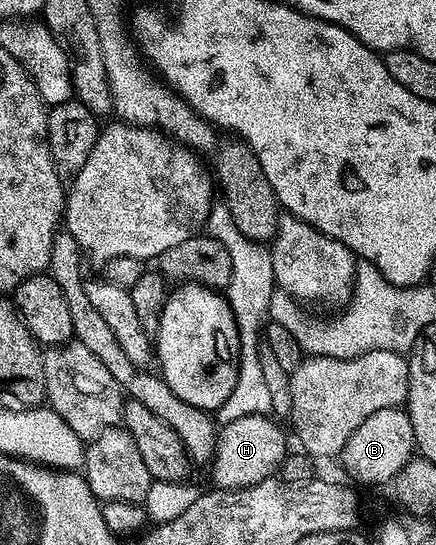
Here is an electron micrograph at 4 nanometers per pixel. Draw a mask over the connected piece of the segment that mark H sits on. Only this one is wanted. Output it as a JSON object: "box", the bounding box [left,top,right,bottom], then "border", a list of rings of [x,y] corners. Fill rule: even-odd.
{"box":[210,414,288,489],"border":[[[260,414],[243,416],[223,426],[217,434],[215,455],[210,465],[214,485],[219,489],[245,489],[271,480],[288,453],[286,439],[273,418]]]}

